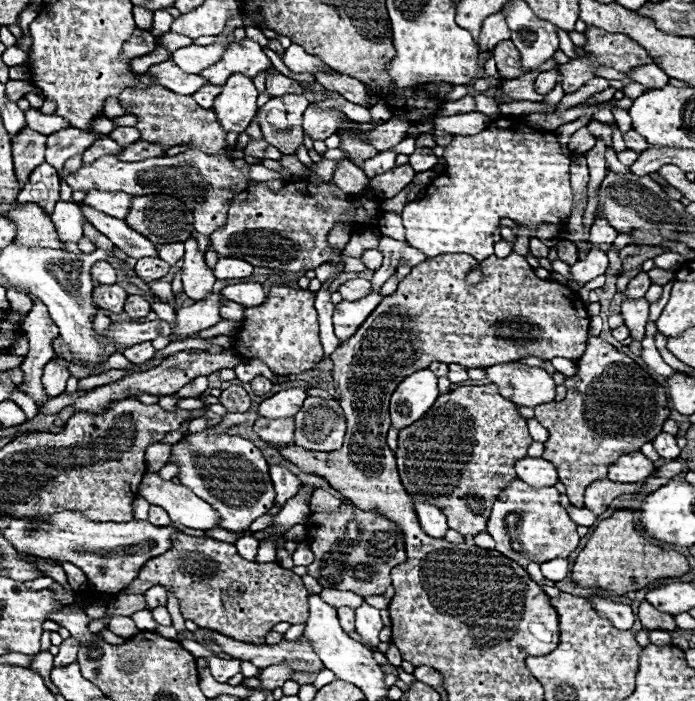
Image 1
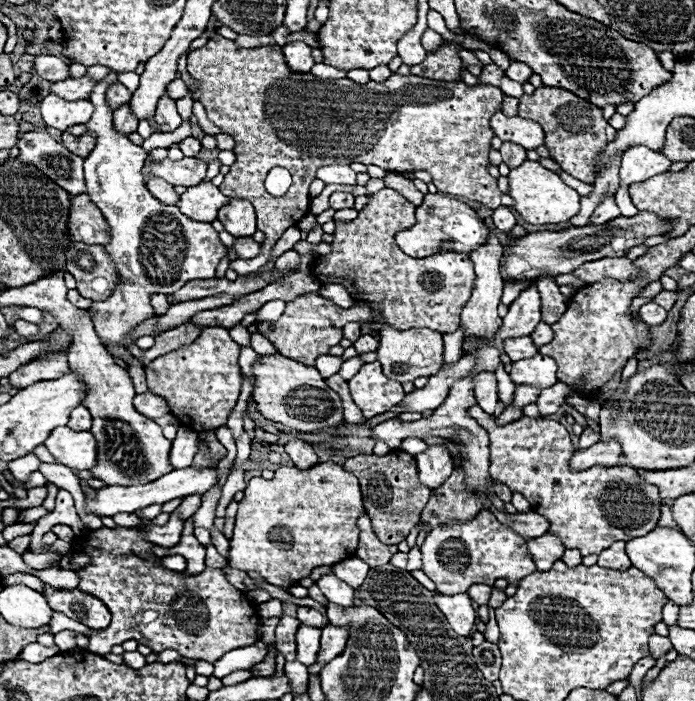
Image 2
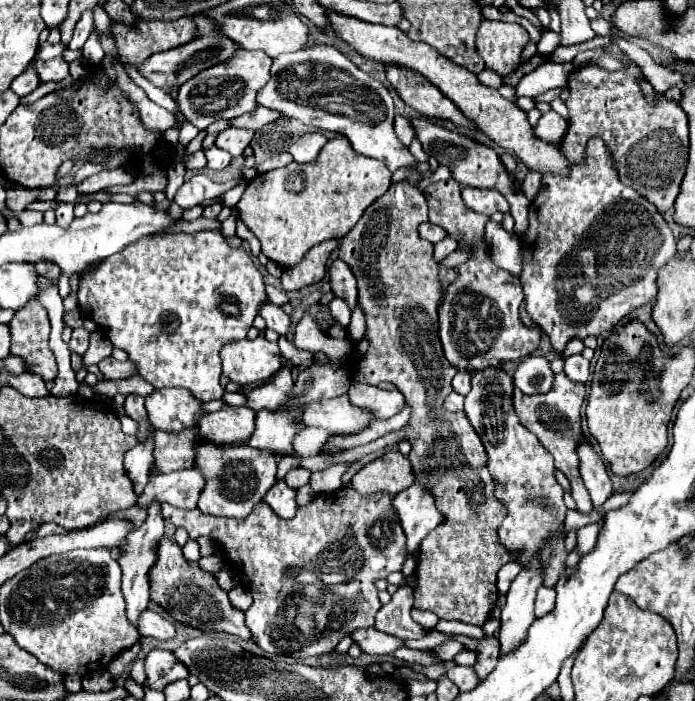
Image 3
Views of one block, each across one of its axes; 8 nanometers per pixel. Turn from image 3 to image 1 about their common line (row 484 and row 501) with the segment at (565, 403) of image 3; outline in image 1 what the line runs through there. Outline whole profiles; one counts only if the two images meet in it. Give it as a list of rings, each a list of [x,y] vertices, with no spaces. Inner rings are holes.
[[[590,338],[586,352],[578,360],[578,374],[564,380],[568,392],[562,402],[552,404],[540,404],[536,406],[536,420],[550,432],[548,442],[544,444],[542,458],[552,462],[558,470],[560,482],[566,486],[566,494],[572,502],[572,506],[582,508],[584,506],[584,490],[600,478],[606,478],[608,466],[622,454],[640,450],[646,442],[652,442],[662,432],[662,424],[670,418],[670,406],[668,396],[664,392],[664,386],[660,386],[656,380],[648,376],[630,356],[618,352],[608,342],[602,342],[600,338]]]

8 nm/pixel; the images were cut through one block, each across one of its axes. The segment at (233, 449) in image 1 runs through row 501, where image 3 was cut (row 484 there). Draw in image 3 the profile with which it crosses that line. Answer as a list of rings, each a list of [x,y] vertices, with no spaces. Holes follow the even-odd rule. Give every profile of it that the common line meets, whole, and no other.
[[[214,442],[196,444],[196,466],[206,478],[200,492],[198,508],[210,516],[244,518],[248,516],[266,492],[276,484],[278,456],[268,450],[256,450],[250,446],[220,446]]]

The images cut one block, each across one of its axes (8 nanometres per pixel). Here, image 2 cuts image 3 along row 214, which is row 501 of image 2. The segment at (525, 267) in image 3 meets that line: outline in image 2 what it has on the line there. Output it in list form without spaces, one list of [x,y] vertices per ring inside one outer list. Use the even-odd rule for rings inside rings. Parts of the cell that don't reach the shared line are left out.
[[[478,405],[468,413],[490,434],[492,480],[522,494],[537,513],[552,522],[548,532],[558,536],[564,546],[578,548],[582,556],[600,554],[616,540],[628,542],[628,538],[638,538],[658,526],[662,504],[658,486],[640,478],[638,470],[628,464],[572,472],[570,458],[576,448],[560,422],[524,416],[498,426]]]

